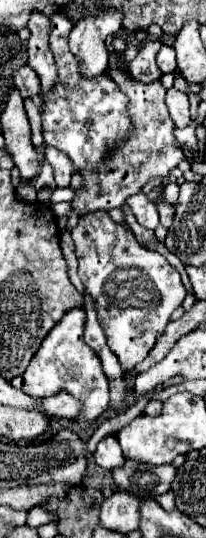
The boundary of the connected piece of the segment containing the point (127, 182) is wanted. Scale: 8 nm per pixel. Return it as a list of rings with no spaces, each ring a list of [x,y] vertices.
[[[108,68],[104,74],[110,74],[110,78],[118,82],[118,88],[124,90],[126,96],[130,98],[130,106],[126,108],[130,110],[130,120],[134,122],[136,130],[126,140],[126,146],[118,146],[118,150],[114,150],[114,154],[110,154],[110,158],[106,158],[106,162],[98,166],[98,170],[92,170],[90,174],[82,174],[82,170],[76,170],[84,178],[82,186],[74,190],[76,194],[70,202],[72,210],[78,216],[96,212],[96,210],[120,208],[126,202],[126,198],[138,194],[152,176],[166,178],[168,172],[176,168],[176,164],[182,160],[182,150],[176,148],[176,138],[172,134],[176,126],[172,124],[172,120],[168,124],[168,108],[164,104],[166,90],[160,84],[160,80],[152,84],[142,84],[142,82],[130,80],[128,74],[118,68]]]

